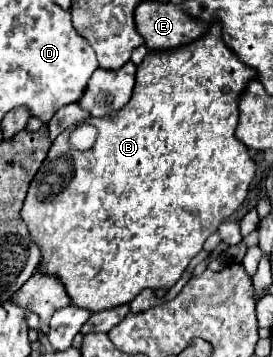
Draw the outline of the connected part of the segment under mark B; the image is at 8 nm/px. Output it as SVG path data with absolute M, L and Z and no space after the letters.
M213 24L203 38L199 38L187 46L181 46L171 52L149 52L145 56L145 60L137 66L137 82L135 82L135 90L133 90L133 96L127 102L127 106L111 116L101 116L101 118L91 116L89 120L85 120L87 124L93 124L99 128L97 142L91 150L87 150L87 152L71 150L69 148L69 130L59 134L59 138L53 142L51 150L43 162L43 170L37 170L35 178L29 184L29 192L27 192L27 198L21 208L21 218L29 228L31 240L41 250L41 264L39 264L41 272L53 274L61 280L73 306L85 308L89 312L101 312L101 310L117 308L121 304L129 304L145 288L151 288L153 292L169 290L183 276L189 262L201 252L203 242L217 230L217 226L223 220L227 220L241 206L255 176L256 165L249 158L245 144L235 138L235 128L237 128L237 120L239 120L237 104L239 104L241 92L249 84L249 80L253 80L255 76L257 74L249 66L239 62L239 58L225 46L219 26Z

